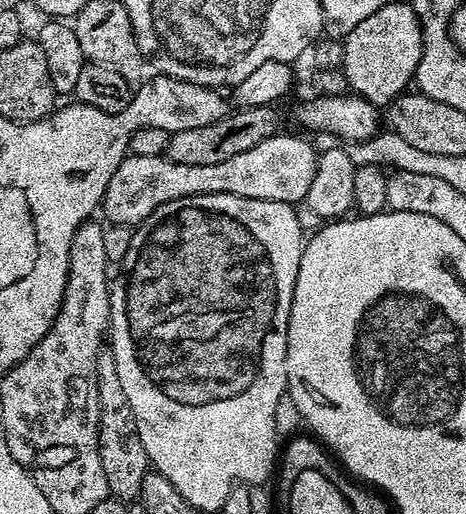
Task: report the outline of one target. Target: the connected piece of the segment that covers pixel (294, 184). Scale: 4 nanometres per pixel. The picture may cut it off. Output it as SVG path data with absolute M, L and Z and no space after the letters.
M282 135L269 136L264 142L260 142L260 146L252 146L252 150L244 150L244 154L228 158L228 162L212 162L212 166L188 166L175 160L167 160L165 155L138 157L128 154L122 159L120 166L116 166L116 174L112 174L108 182L108 190L100 205L101 215L106 215L111 225L137 226L147 220L152 210L164 206L164 202L200 194L236 194L244 198L301 205L308 194L308 186L312 186L312 178L316 178L319 153L309 139Z

